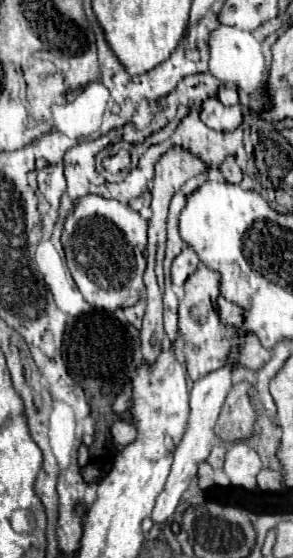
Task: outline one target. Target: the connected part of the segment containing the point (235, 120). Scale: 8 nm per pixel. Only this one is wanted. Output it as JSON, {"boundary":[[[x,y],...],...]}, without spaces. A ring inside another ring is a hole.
{"boundary":[[[209,96],[203,104],[201,104],[201,120],[217,130],[217,132],[231,132],[237,130],[243,122],[243,118],[249,114],[249,110],[239,104],[239,106],[223,106],[219,102],[217,96]]]}

